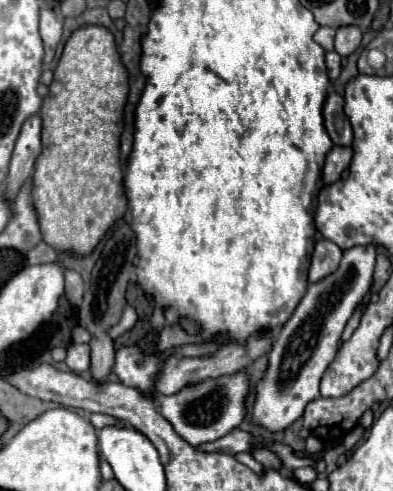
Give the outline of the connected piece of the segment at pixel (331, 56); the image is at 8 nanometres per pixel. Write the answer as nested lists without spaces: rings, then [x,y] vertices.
[[[328,51],[326,53],[326,67],[328,67],[328,77],[330,81],[336,81],[336,77],[340,75],[340,55],[336,51]]]

